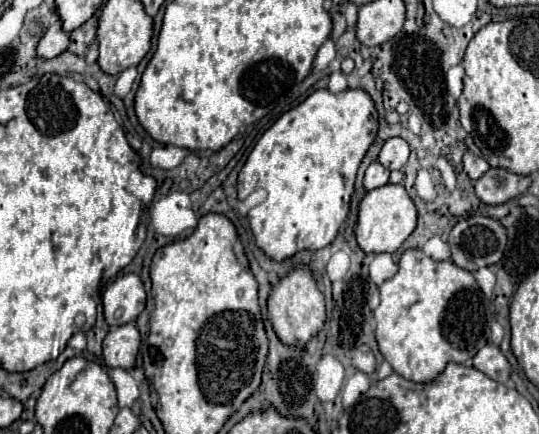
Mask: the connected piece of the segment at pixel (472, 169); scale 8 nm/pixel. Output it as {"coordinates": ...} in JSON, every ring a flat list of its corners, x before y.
{"coordinates":[[466,153,464,155,464,171,468,173,468,177,472,181,478,181,488,169,490,169,490,165,482,157,476,157,472,153]]}

